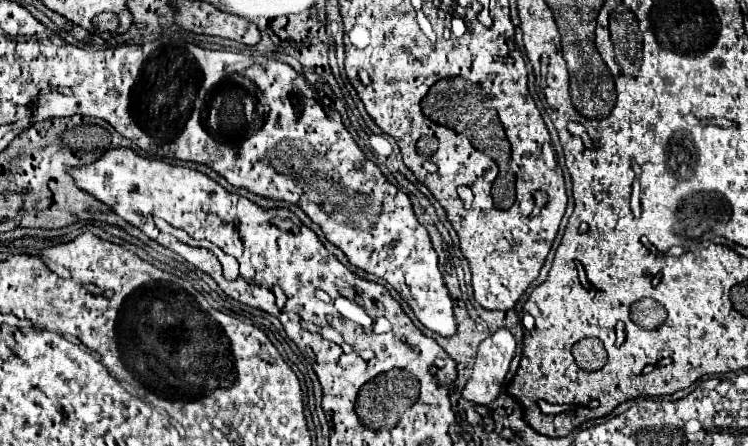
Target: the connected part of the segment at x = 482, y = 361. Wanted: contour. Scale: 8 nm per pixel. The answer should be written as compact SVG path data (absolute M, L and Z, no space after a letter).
M497 329L491 337L481 341L463 397L477 405L489 405L495 401L514 353L515 339L507 329Z

